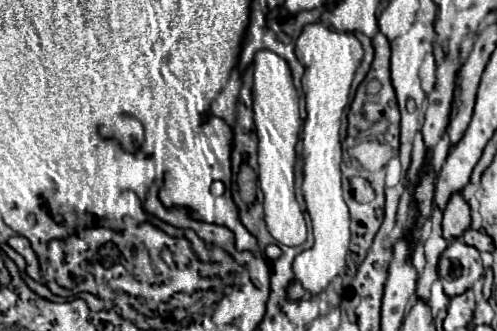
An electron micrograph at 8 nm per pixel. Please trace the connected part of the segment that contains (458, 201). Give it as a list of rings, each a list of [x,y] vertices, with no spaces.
[[[456,192],[444,210],[444,222],[442,222],[444,238],[448,242],[454,242],[468,228],[470,228],[470,204],[464,200],[462,192]]]

